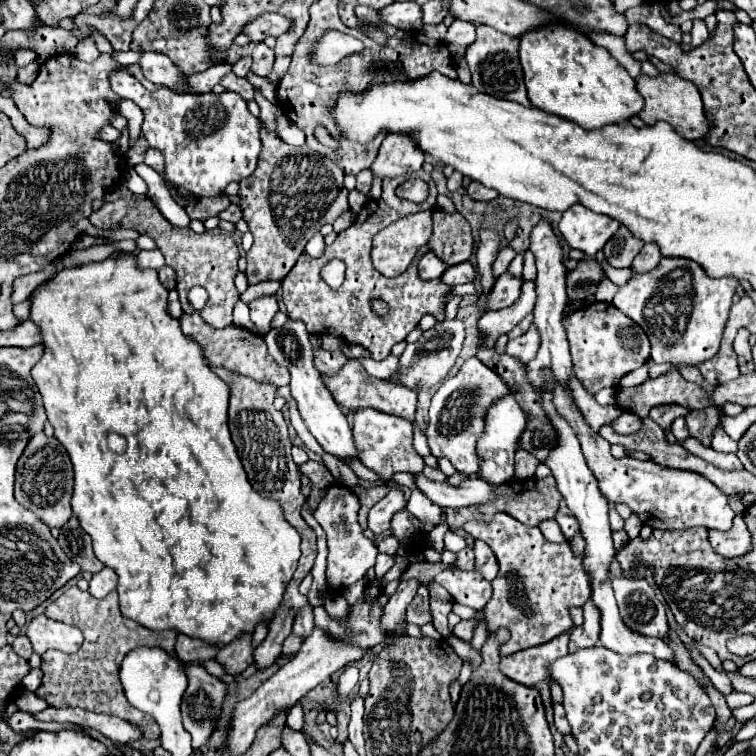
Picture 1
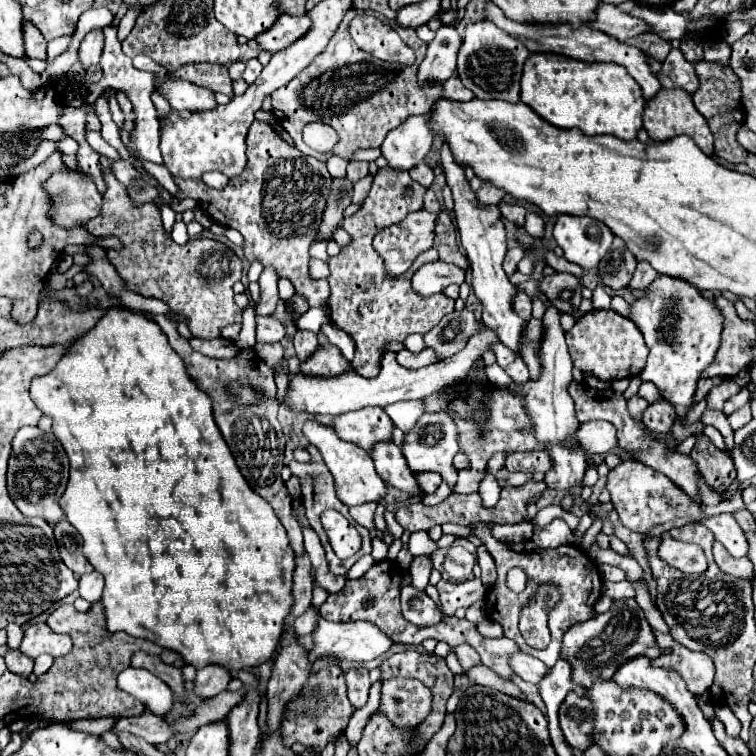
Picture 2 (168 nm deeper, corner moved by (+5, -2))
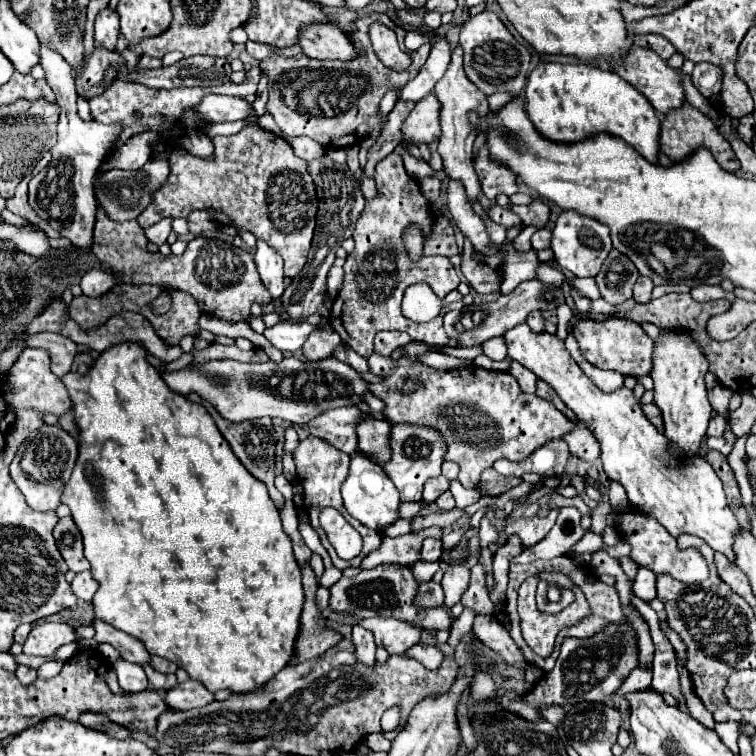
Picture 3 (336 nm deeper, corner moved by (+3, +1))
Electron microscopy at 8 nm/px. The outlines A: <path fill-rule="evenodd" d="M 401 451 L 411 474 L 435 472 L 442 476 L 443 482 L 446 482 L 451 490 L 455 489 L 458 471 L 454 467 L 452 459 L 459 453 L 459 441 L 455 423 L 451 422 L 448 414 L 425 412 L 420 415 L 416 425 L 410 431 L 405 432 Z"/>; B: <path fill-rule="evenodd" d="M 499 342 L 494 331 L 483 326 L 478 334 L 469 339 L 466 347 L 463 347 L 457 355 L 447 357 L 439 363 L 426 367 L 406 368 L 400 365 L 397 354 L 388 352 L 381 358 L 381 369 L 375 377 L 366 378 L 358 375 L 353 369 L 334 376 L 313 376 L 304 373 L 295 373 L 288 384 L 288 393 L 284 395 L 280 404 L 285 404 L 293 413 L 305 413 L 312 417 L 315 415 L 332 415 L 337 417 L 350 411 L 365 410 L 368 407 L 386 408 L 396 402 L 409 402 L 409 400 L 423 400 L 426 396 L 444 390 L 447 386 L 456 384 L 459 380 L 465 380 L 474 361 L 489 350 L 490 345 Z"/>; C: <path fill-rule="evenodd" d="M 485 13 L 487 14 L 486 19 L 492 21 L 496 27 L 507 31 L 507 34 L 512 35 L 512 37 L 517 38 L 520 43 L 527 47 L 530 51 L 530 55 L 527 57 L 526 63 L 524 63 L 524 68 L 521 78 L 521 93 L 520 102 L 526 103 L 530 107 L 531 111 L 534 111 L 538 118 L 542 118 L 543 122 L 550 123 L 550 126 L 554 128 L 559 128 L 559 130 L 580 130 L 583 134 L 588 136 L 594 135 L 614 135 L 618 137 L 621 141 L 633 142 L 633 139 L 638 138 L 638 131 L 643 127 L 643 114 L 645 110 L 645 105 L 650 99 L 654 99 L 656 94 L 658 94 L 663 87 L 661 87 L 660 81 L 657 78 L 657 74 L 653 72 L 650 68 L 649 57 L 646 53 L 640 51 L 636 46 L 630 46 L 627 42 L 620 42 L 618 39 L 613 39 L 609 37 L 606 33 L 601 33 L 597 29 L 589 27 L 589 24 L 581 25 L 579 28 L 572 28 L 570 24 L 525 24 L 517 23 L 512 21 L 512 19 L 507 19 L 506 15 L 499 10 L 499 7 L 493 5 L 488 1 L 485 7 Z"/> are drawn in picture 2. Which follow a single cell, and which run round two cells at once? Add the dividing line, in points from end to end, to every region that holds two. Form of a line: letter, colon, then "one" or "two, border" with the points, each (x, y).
A: one
B: one
C: two, border (531, 54), (555, 53), (578, 61), (616, 62), (639, 86), (647, 101)

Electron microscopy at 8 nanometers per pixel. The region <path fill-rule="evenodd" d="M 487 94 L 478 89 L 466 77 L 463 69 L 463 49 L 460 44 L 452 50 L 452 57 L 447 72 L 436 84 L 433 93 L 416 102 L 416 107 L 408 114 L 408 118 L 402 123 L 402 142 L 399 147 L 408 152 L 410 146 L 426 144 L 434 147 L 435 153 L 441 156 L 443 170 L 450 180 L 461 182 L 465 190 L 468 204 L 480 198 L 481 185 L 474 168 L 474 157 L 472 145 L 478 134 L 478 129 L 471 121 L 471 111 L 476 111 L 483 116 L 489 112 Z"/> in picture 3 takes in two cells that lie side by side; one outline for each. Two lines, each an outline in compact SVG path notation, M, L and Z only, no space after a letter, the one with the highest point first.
M460 44L452 50L452 57L447 72L436 84L433 94L439 102L440 114L440 139L437 140L435 153L441 156L443 161L443 170L450 180L461 182L465 190L465 196L468 204L480 198L481 185L474 168L474 157L472 154L472 145L478 134L478 129L474 127L471 121L471 111L476 111L483 116L489 112L487 94L478 89L466 77L463 69L463 49Z
M433 93L416 102L416 107L404 119L401 127L402 142L399 147L404 149L404 153L410 146L436 146L441 135L439 109L438 99Z

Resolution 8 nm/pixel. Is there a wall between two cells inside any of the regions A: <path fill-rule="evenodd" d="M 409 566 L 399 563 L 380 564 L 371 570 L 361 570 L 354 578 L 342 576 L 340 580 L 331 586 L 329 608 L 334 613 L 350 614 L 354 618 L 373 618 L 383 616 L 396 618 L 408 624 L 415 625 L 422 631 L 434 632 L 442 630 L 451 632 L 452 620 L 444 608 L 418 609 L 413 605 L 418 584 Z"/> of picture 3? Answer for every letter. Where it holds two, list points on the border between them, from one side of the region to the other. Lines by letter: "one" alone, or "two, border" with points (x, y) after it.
A: one

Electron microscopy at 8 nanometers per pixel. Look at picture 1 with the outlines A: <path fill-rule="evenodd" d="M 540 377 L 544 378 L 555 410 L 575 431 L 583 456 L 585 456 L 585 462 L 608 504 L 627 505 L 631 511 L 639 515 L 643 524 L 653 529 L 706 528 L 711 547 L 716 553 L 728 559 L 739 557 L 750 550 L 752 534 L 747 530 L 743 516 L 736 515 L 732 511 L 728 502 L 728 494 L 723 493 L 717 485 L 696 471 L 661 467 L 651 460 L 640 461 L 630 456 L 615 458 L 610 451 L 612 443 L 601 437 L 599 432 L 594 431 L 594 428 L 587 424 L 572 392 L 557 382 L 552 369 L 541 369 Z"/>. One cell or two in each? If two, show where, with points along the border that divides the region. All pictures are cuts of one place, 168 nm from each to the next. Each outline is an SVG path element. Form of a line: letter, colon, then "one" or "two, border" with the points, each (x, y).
A: two, border (735, 514), (728, 529), (710, 528), (708, 530)

